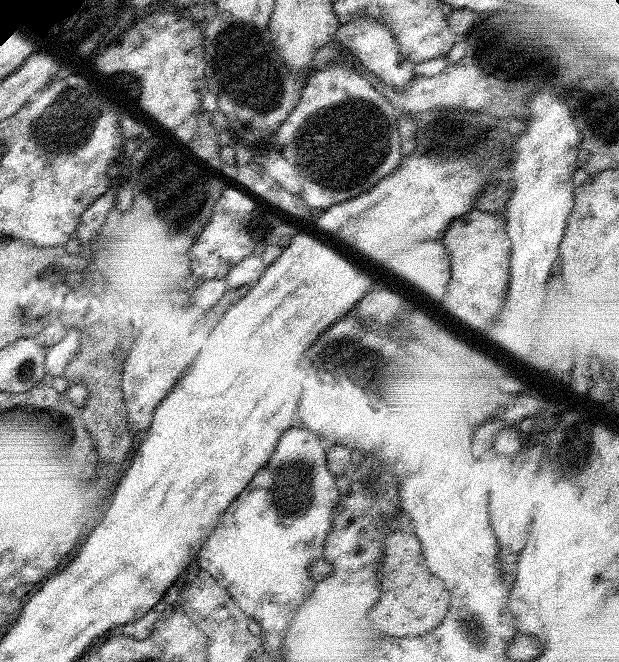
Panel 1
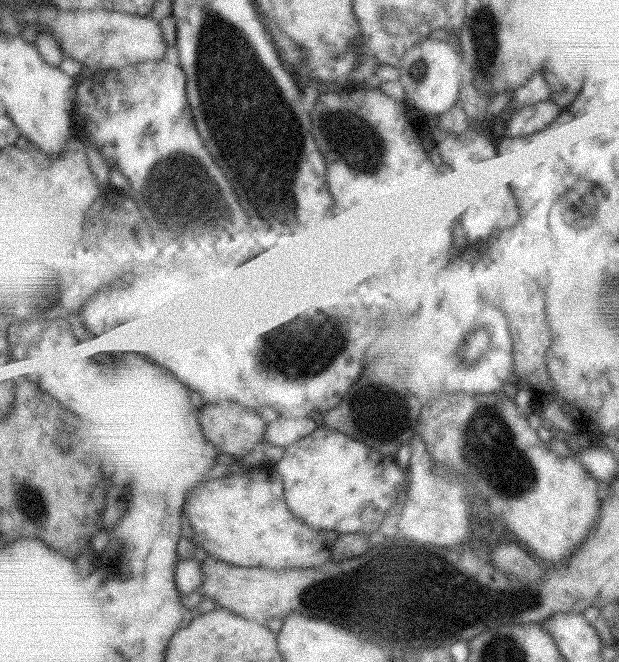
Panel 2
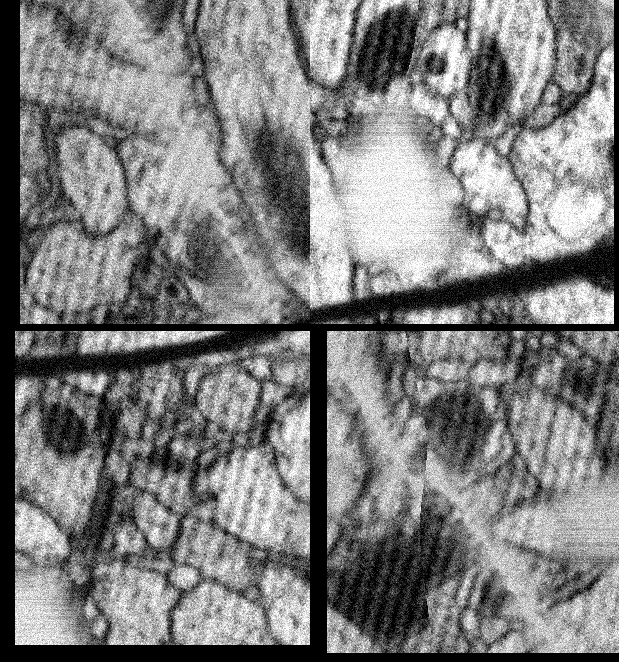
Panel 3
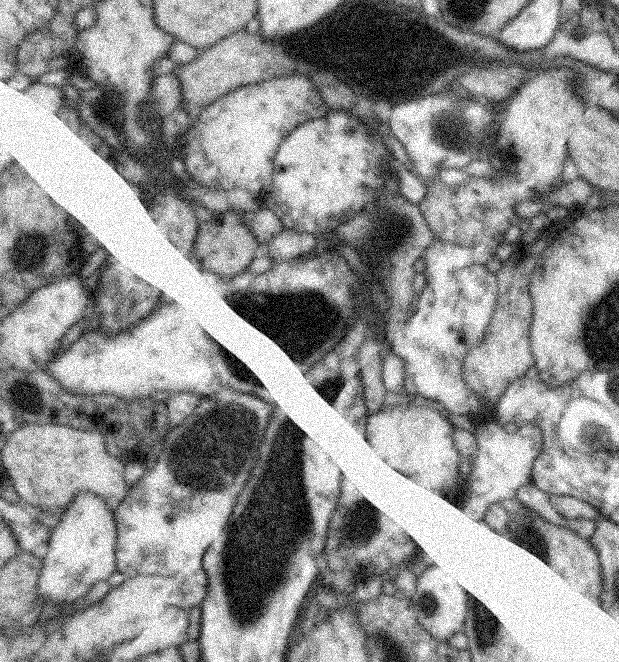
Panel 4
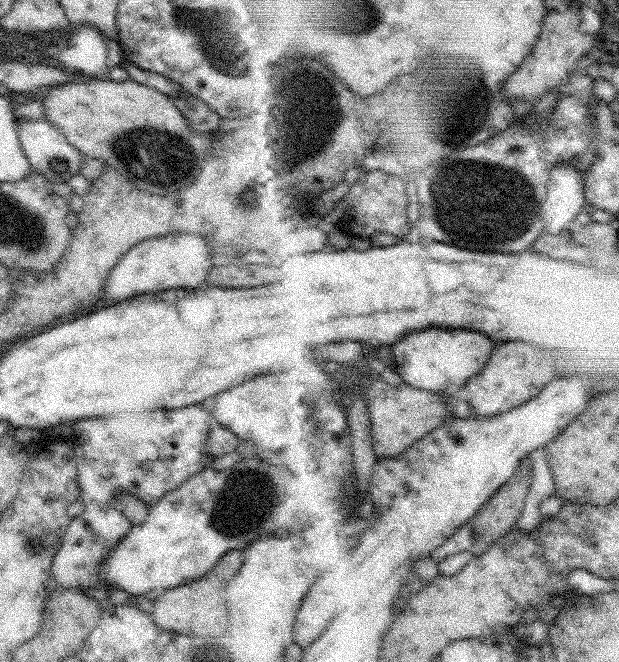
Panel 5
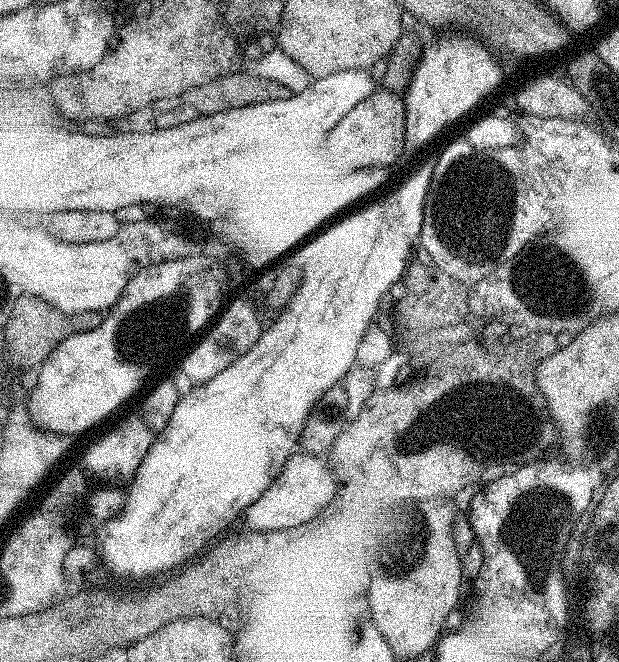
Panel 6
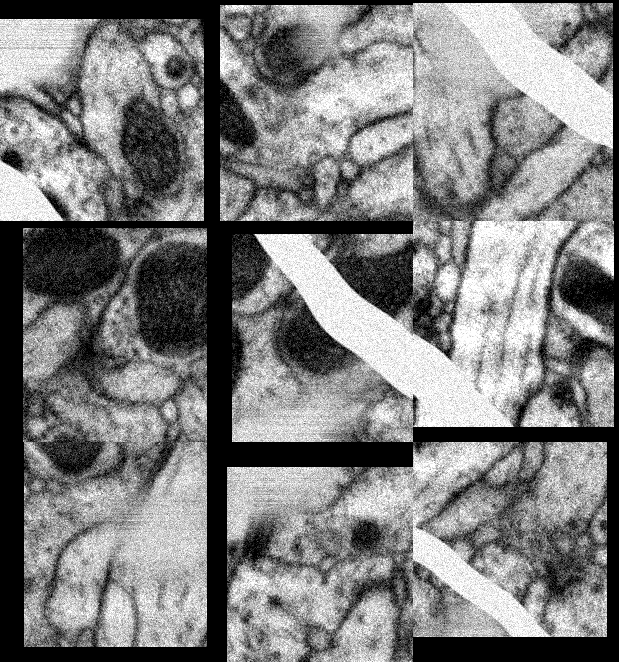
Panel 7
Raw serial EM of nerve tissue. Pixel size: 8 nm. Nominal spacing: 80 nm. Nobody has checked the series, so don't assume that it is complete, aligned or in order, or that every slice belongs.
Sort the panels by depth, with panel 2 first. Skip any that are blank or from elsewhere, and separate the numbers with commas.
2, 4, 3, 1, 7, 5, 6

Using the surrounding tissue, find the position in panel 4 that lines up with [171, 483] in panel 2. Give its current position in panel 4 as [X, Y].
[166, 185]

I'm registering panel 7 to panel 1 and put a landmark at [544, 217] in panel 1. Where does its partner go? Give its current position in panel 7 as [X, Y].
[542, 183]

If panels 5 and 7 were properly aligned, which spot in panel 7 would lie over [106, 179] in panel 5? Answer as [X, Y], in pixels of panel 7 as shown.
[179, 111]

